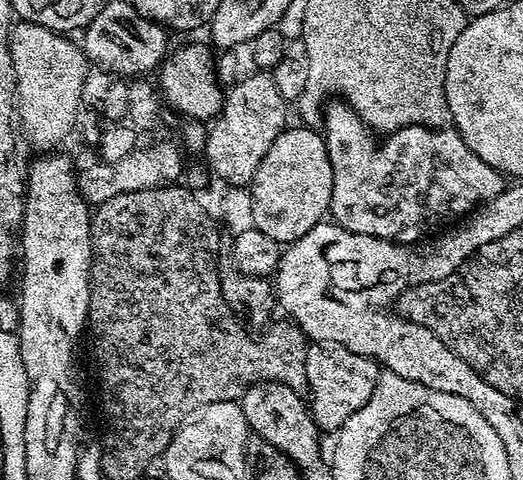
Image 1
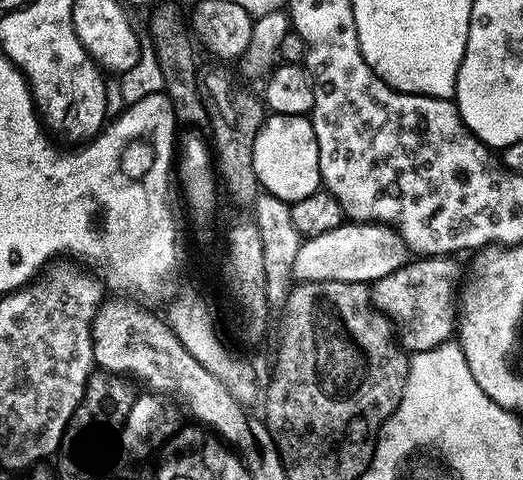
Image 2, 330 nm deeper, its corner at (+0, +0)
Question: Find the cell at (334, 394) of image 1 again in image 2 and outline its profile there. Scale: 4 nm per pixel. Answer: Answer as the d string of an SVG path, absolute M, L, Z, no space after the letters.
M416 258L403 268L386 274L370 288L370 299L377 312L383 312L394 325L394 335L401 348L409 354L425 352L445 343L454 332L454 304L452 308L452 283L456 280L456 268L448 258Z

